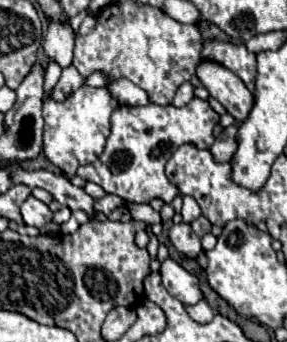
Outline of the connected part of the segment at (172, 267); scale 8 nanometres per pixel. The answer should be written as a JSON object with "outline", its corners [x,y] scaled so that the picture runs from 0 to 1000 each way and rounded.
{"outline":[[[582,754],[561,772],[561,813],[582,854],[596,854],[596,865],[610,865],[631,889],[672,895],[693,877],[707,877],[693,819],[672,801],[659,801],[645,784],[631,784],[610,760]]]}

